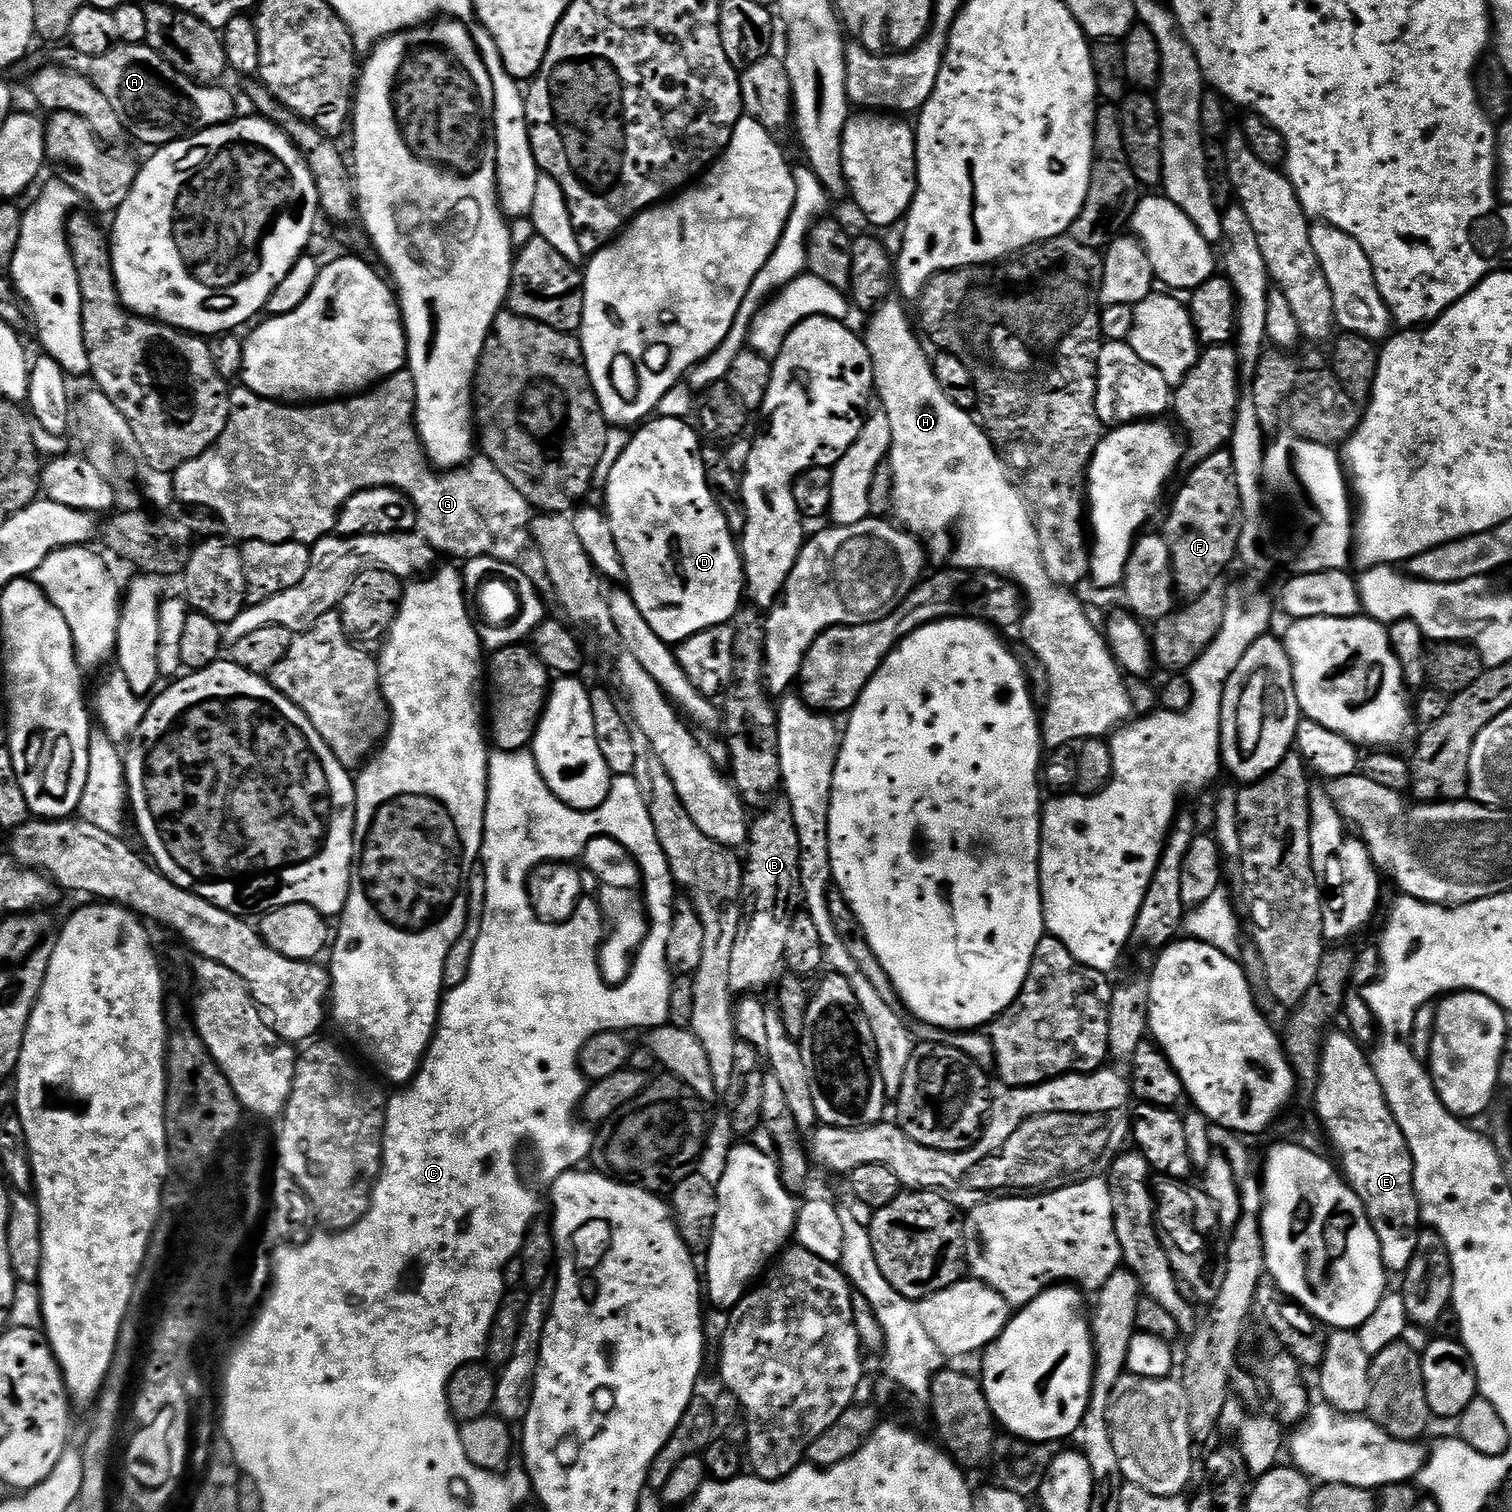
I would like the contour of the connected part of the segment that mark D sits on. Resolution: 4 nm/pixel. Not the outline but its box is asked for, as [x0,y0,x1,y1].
[602,416,746,646]

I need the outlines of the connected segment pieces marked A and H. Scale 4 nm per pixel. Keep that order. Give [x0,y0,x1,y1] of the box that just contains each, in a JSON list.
[[51,42,237,146],[862,299,1024,584]]

